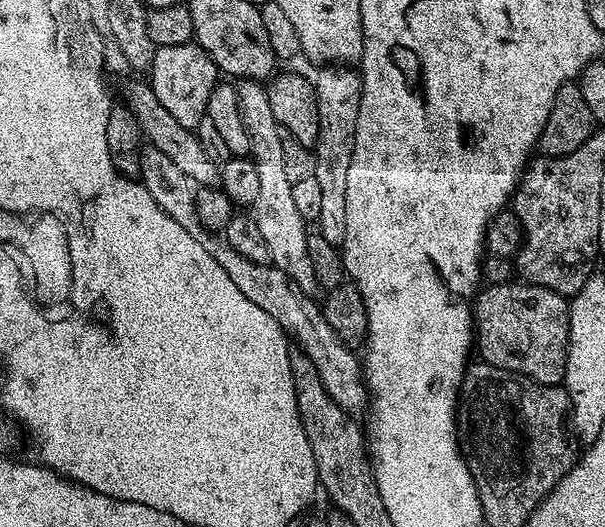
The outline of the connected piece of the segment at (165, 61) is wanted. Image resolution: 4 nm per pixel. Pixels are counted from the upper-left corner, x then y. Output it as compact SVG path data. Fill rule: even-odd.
M191 41L182 45L154 47L148 68L148 82L156 93L160 105L180 121L180 125L196 129L200 121L206 118L206 105L210 96L210 88L219 82L218 66L204 53L204 49Z

